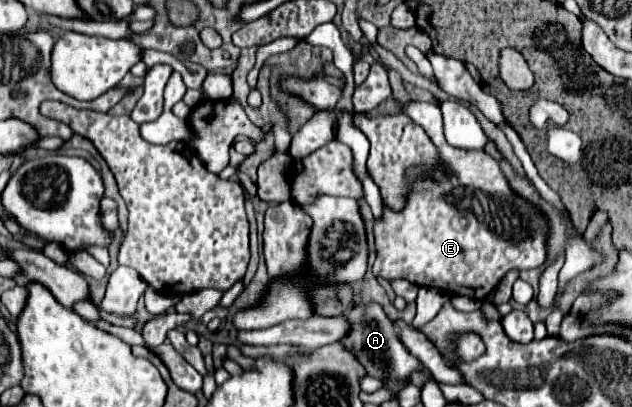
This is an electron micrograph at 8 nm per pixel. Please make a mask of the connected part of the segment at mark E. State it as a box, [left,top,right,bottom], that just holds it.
[372,101,550,301]

